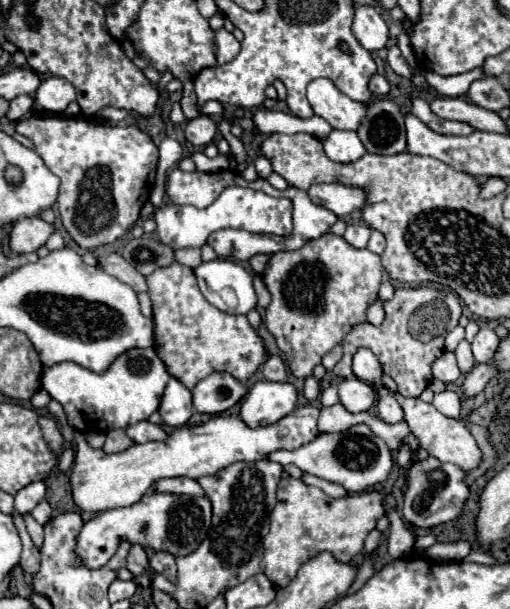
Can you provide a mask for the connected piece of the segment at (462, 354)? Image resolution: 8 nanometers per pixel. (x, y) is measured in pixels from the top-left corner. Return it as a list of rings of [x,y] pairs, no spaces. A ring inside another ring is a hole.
[[[462,339],[454,351],[456,359],[458,359],[458,367],[462,373],[468,373],[472,367],[474,367],[474,357],[472,357],[472,351],[470,351],[470,343],[466,339]]]

